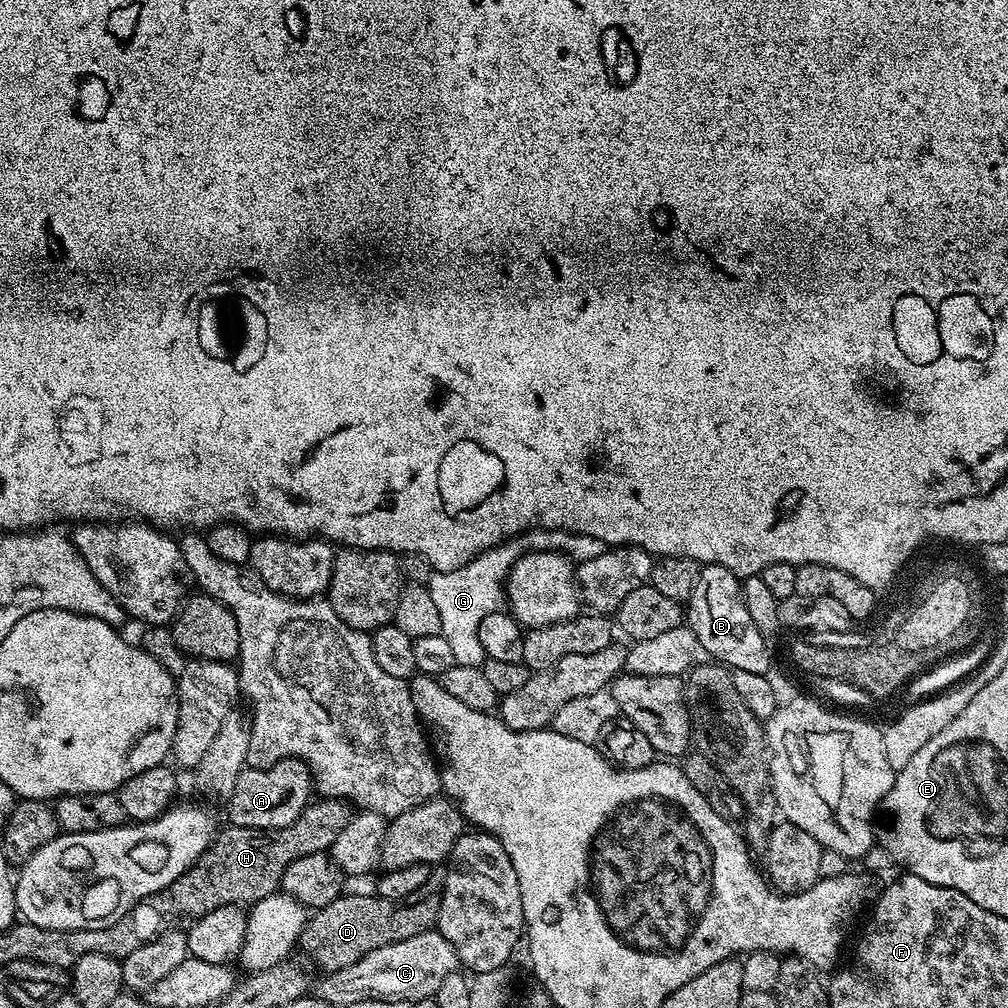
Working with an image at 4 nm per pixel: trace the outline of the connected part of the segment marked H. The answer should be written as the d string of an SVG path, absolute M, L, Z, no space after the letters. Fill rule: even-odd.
M320 798L309 803L304 813L294 822L290 822L290 826L281 828L225 827L225 832L223 829L213 839L212 846L204 853L218 856L222 860L226 854L226 894L216 892L216 894L204 896L204 888L196 888L196 868L200 868L200 864L195 861L168 887L137 903L135 911L137 913L152 912L156 918L155 931L161 933L173 929L176 925L193 924L198 918L205 917L207 913L218 909L219 906L256 904L260 899L278 892L280 879L292 862L308 854L327 853L338 838L338 834L342 834L349 819L350 808L345 801Z

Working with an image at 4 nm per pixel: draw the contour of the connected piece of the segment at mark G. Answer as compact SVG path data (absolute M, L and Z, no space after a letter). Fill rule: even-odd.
M529 530L510 540L505 540L496 548L491 548L466 562L453 572L433 571L428 579L427 590L430 598L434 598L434 606L438 606L438 618L442 620L440 635L450 642L450 650L454 653L457 664L462 666L481 667L486 657L482 644L478 642L478 626L482 626L482 618L486 614L501 611L502 589L508 579L508 571L526 552L561 552L575 563L598 558L607 552L608 545L600 538L580 535L577 532L557 530Z

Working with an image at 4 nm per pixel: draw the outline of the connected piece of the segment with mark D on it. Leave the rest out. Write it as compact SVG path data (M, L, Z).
M429 871L428 880L410 894L410 898L391 900L375 894L348 896L341 894L328 905L315 909L299 938L299 947L324 972L342 970L358 958L376 950L378 946L390 946L390 942L402 942L402 938L414 938L414 934L430 932L436 928L438 910L442 906L444 872Z

